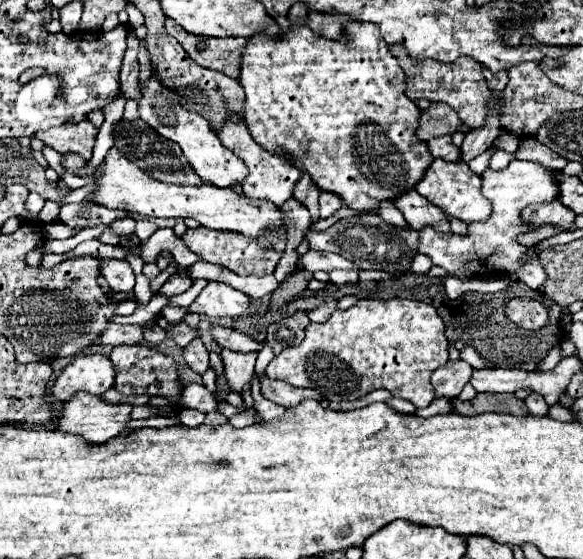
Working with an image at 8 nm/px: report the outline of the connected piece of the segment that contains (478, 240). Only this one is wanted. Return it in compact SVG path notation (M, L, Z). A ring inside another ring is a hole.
M515 159L503 171L487 169L483 173L483 195L493 203L493 213L487 221L471 223L469 233L465 237L455 233L439 235L437 231L431 231L431 227L425 227L423 231L419 231L419 253L431 257L435 265L445 267L449 273L457 275L459 279L469 279L473 275L475 277L499 275L511 271L517 273L527 287L537 291L539 287L543 287L543 281L547 281L547 273L539 265L537 253L531 253L527 247L519 245L515 237L527 231L527 225L521 221L523 207L531 203L551 203L559 199L557 171L533 161ZM525 255L531 255L531 261L519 263L519 259Z

